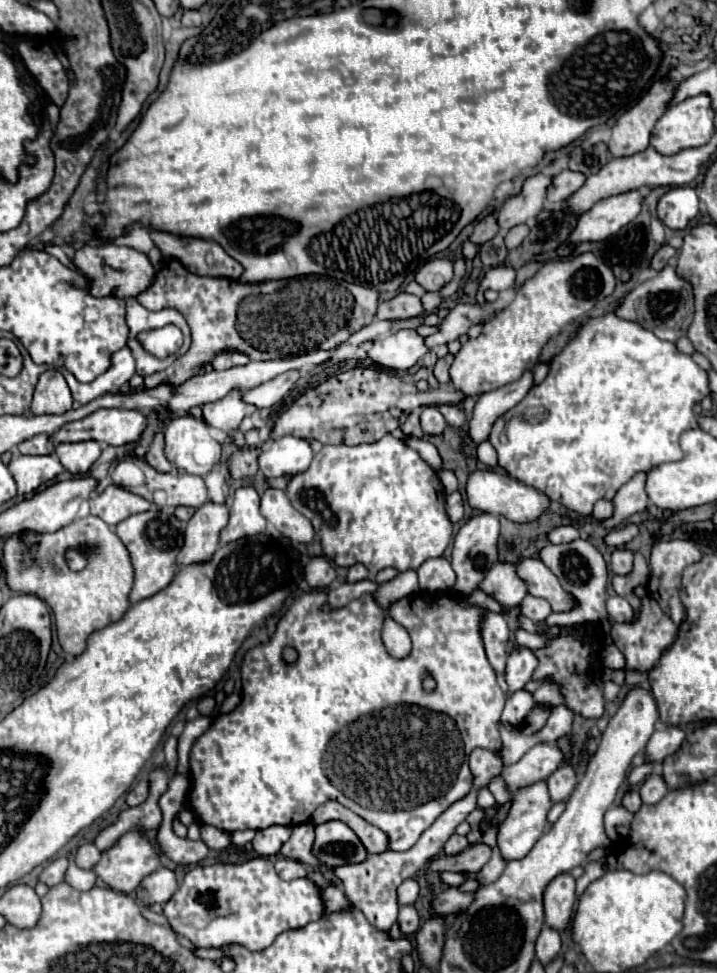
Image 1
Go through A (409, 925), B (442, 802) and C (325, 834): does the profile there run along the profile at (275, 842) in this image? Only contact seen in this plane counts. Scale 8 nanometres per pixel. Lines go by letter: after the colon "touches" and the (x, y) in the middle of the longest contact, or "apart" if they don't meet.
A: apart
B: touches (274, 824)
C: apart

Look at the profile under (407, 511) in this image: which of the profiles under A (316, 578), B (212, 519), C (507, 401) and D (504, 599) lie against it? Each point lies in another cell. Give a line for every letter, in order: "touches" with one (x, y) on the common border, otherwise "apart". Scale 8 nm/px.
A: touches (330, 561)
B: apart
C: apart
D: apart

